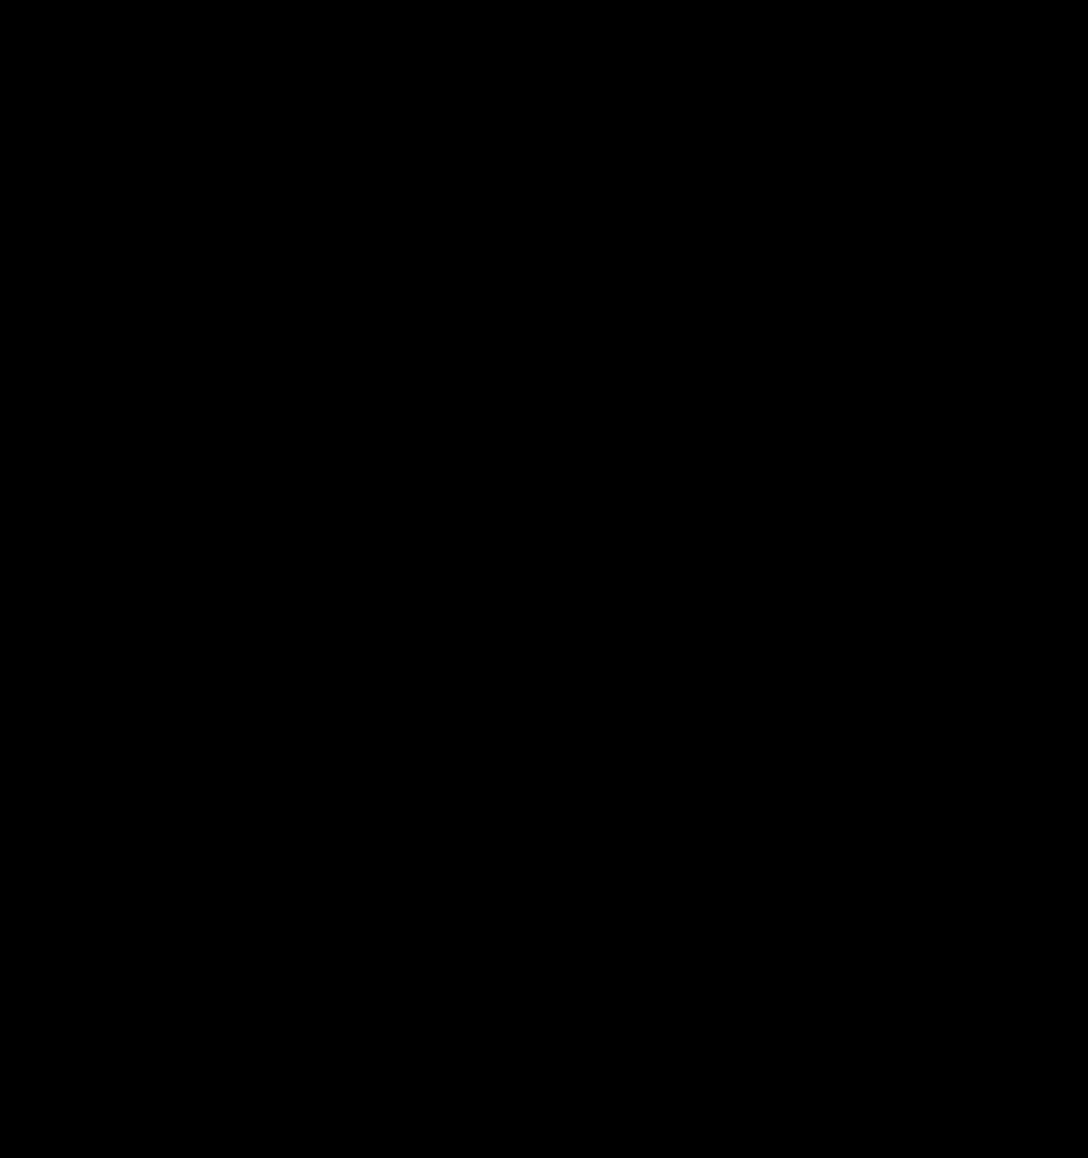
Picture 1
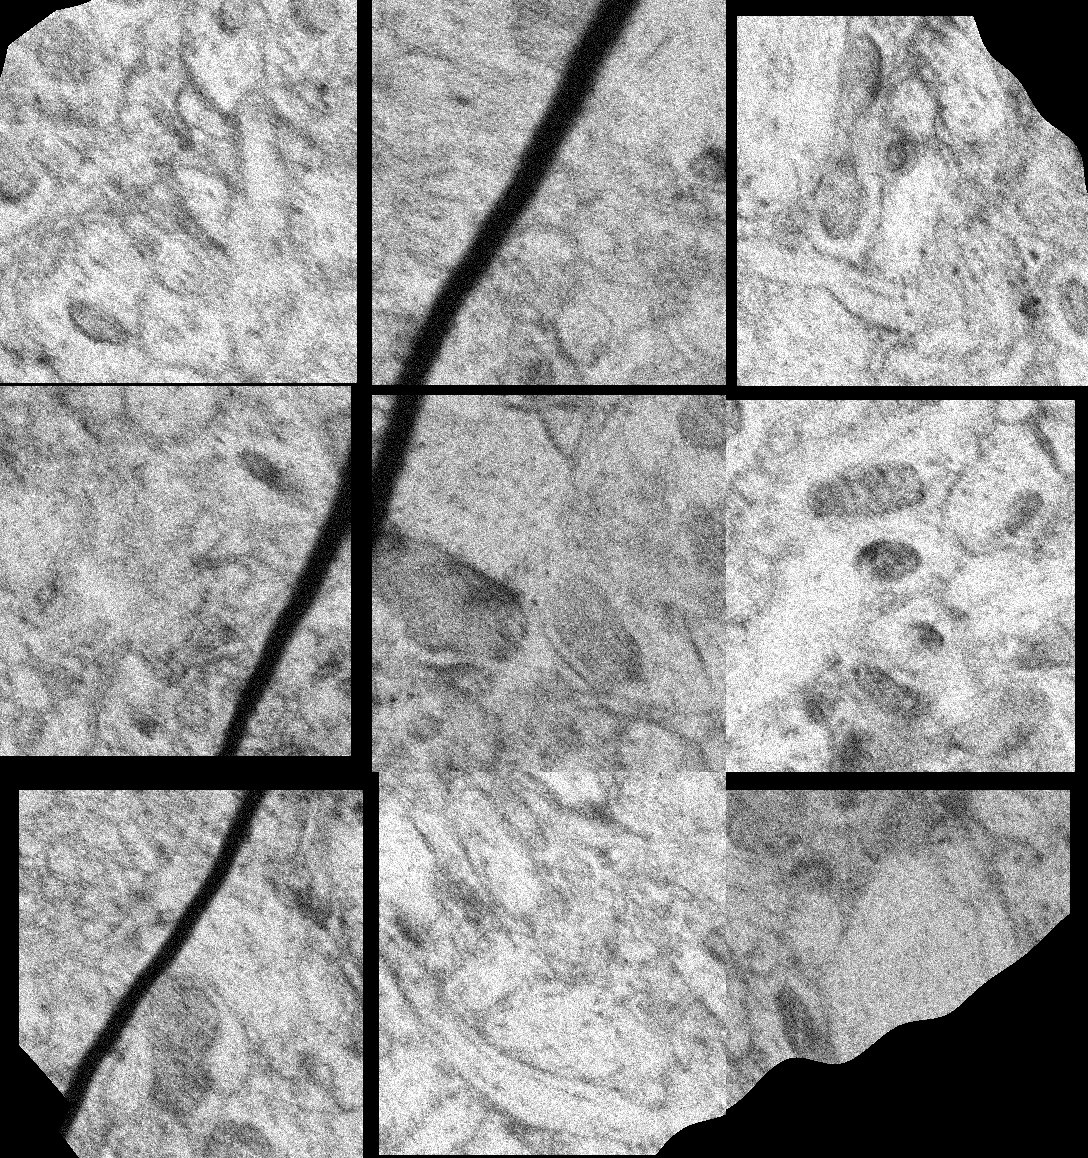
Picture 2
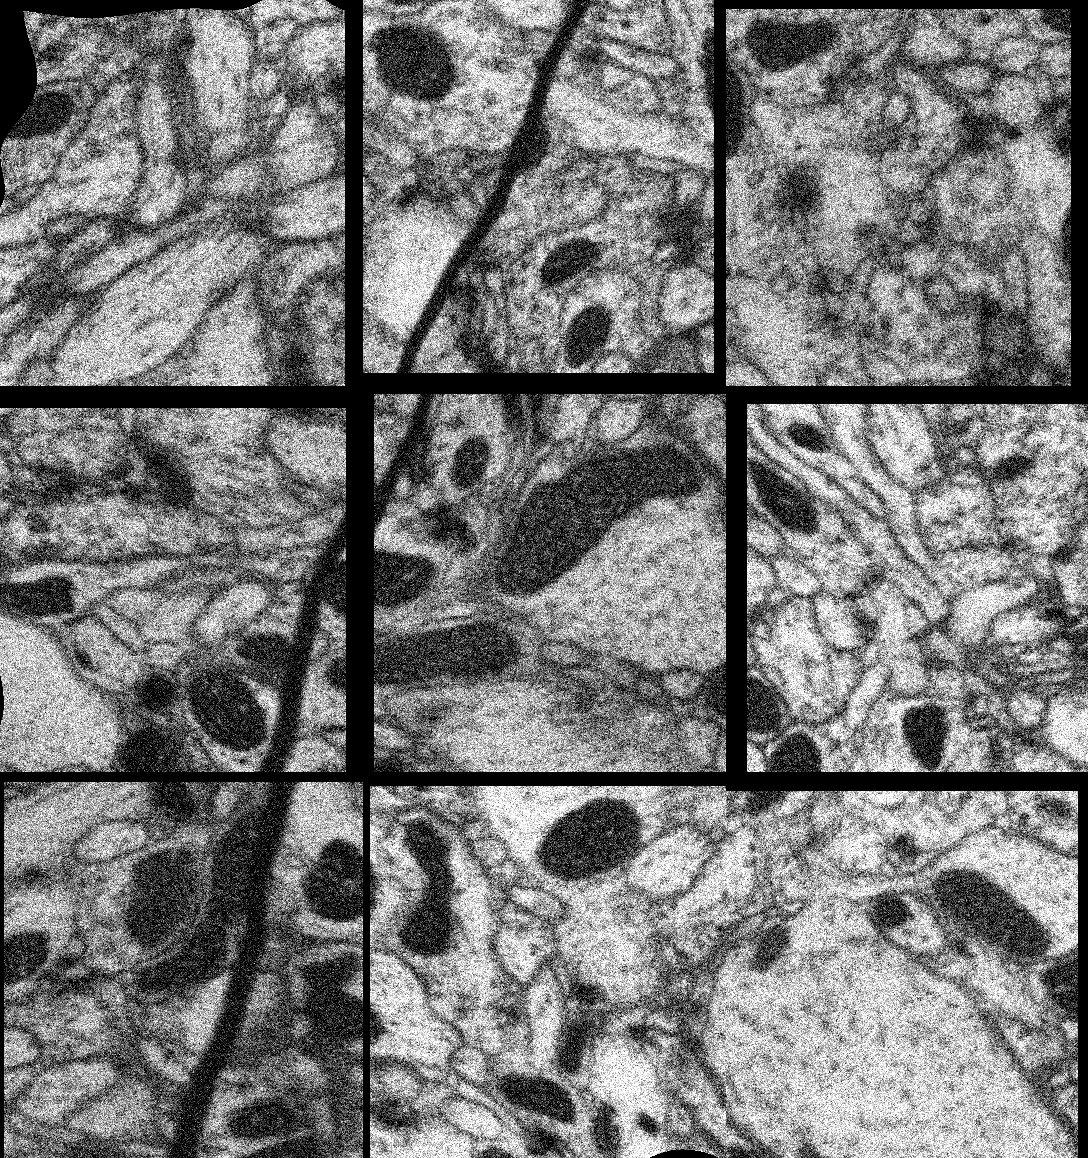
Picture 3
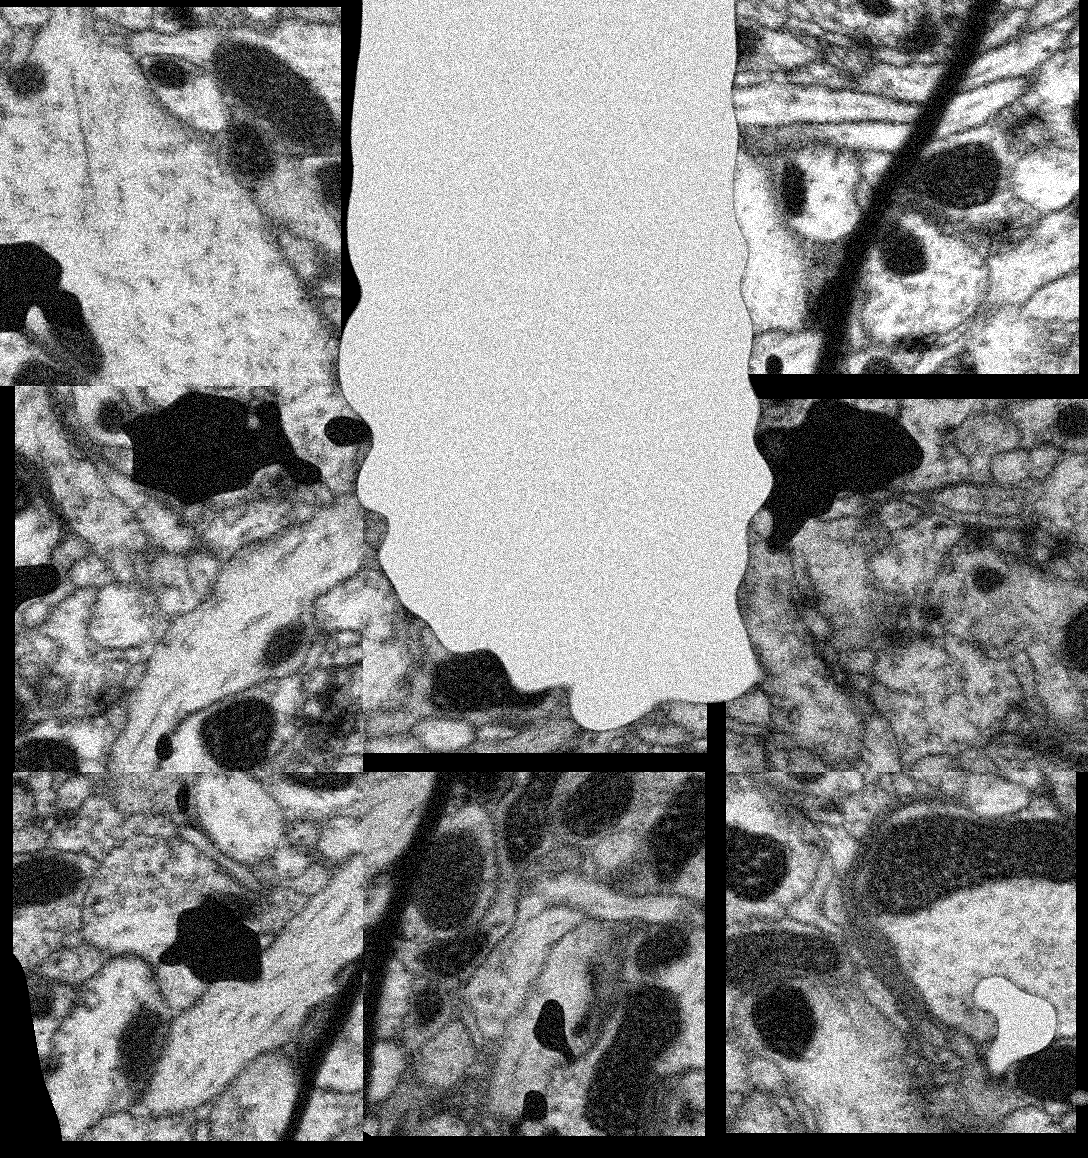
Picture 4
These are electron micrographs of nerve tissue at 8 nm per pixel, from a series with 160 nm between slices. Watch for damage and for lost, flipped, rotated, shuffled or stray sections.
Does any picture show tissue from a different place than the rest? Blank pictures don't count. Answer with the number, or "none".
none

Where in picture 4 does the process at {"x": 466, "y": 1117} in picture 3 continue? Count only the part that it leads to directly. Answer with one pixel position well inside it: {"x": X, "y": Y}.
{"x": 439, "y": 735}

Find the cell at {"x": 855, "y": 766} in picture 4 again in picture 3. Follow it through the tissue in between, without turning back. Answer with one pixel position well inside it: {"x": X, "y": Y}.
{"x": 904, "y": 443}

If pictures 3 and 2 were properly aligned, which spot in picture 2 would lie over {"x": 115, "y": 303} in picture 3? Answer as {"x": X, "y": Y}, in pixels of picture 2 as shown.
{"x": 548, "y": 1052}

